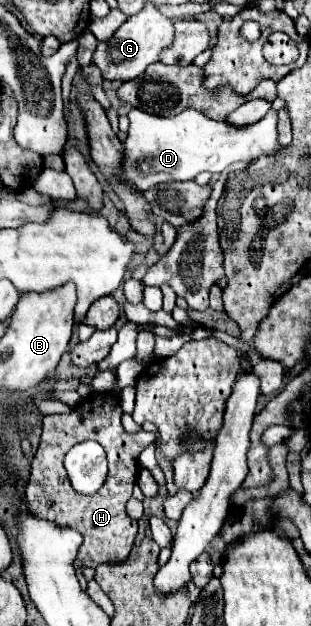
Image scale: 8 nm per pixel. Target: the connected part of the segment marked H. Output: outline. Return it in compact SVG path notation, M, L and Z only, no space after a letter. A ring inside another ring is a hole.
M94 392L68 414L44 416L40 446L32 460L30 480L26 484L26 502L30 512L38 518L78 528L84 534L84 544L80 546L78 560L74 562L76 568L96 568L100 562L118 562L128 558L138 534L138 522L126 514L126 500L132 498L134 480L140 470L138 456L144 448L156 442L156 436L144 430L128 434L122 426L122 414L124 412L114 392ZM82 440L96 440L108 456L108 476L100 490L92 496L76 492L64 468L66 452Z

